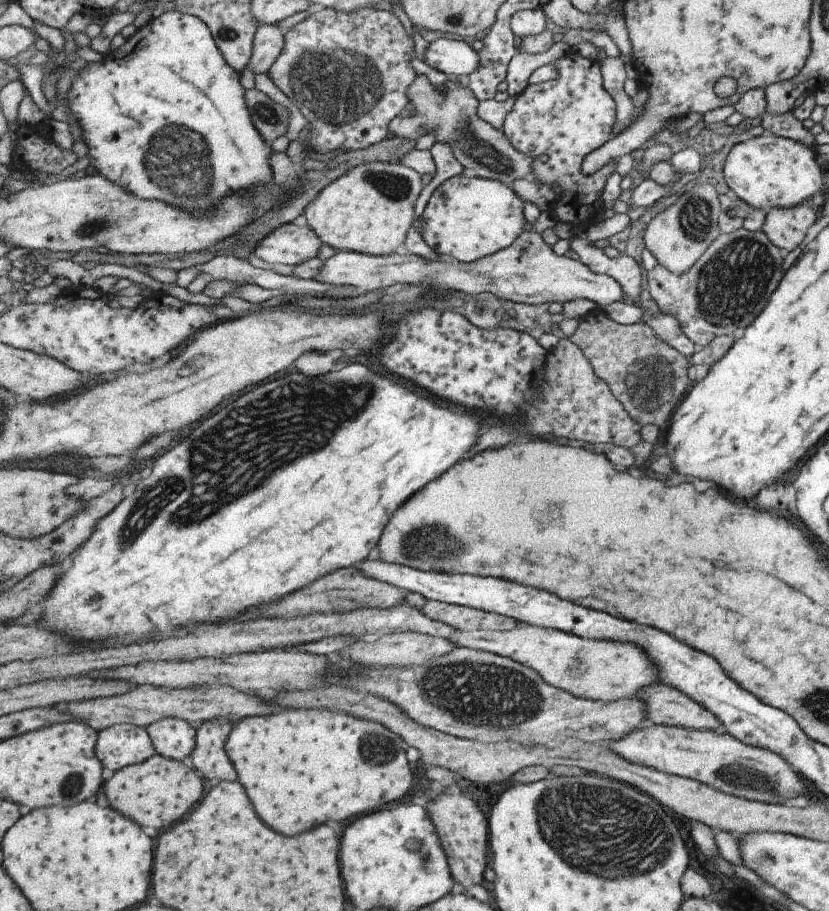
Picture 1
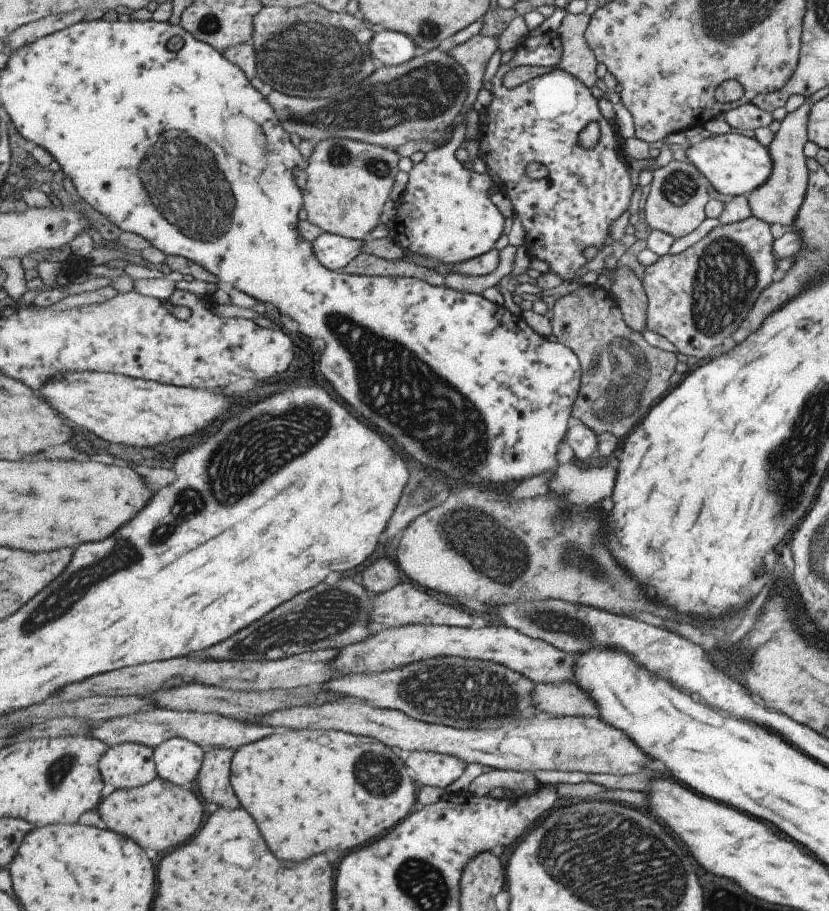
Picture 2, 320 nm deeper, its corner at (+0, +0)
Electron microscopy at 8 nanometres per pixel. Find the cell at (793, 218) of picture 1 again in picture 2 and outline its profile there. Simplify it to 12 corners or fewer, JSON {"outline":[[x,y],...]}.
{"outline":[[805,97],[766,147],[769,178],[746,195],[751,215],[793,226],[807,190]]}

